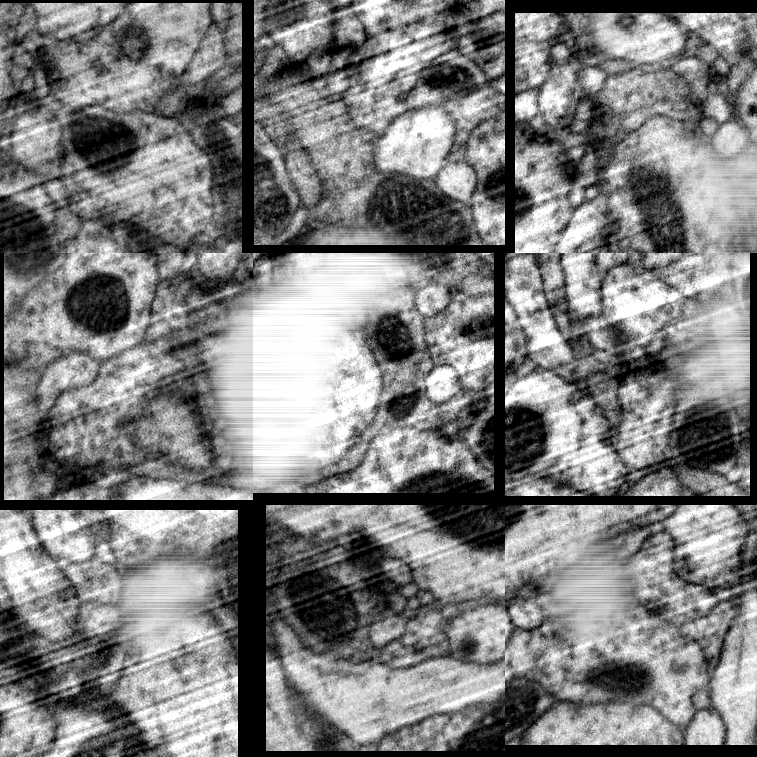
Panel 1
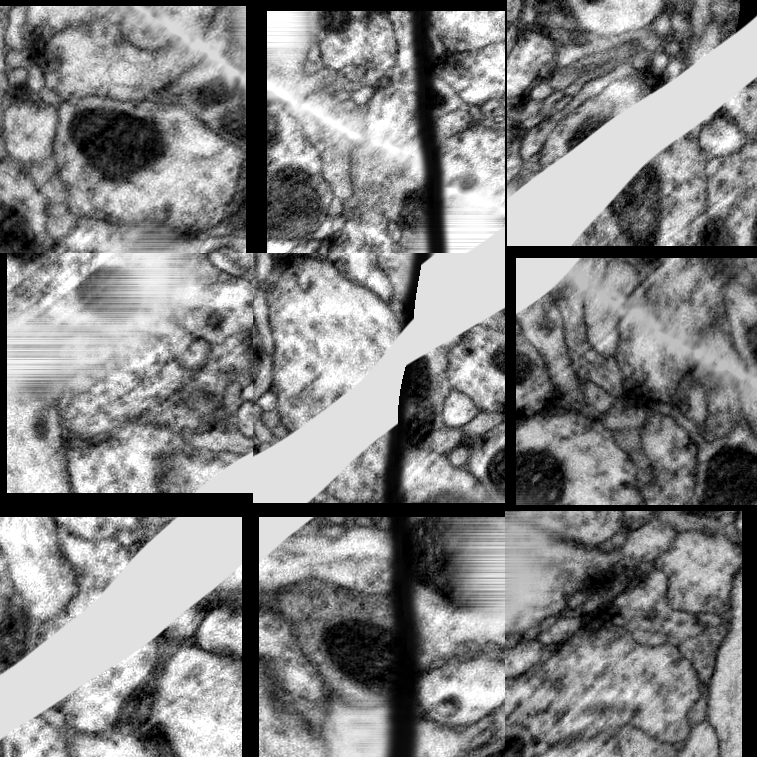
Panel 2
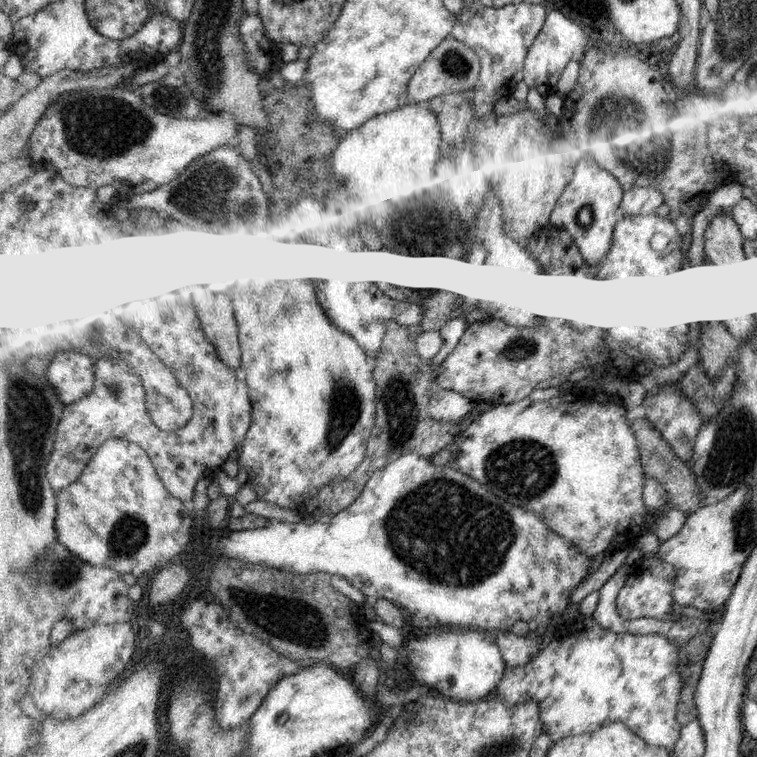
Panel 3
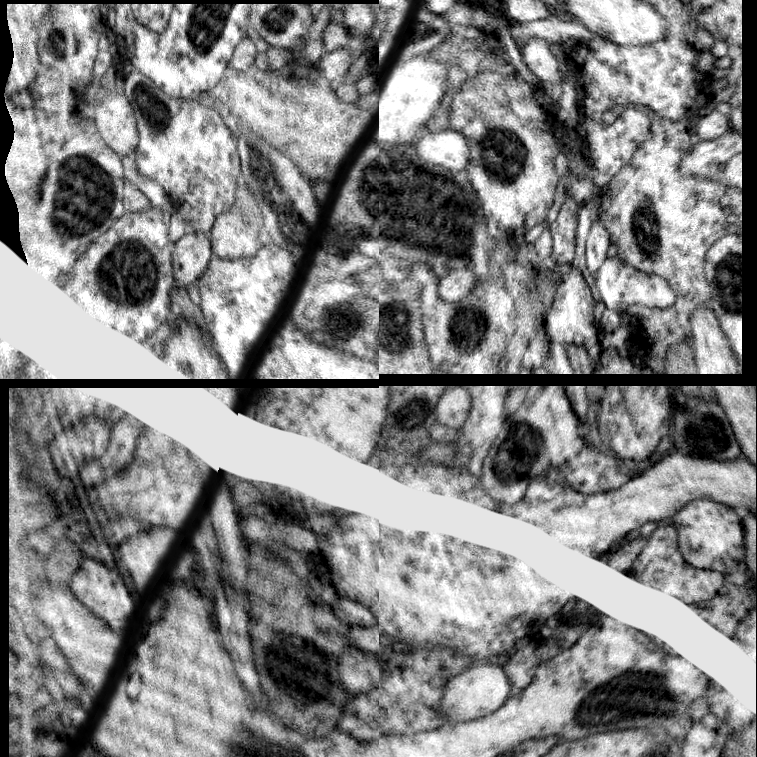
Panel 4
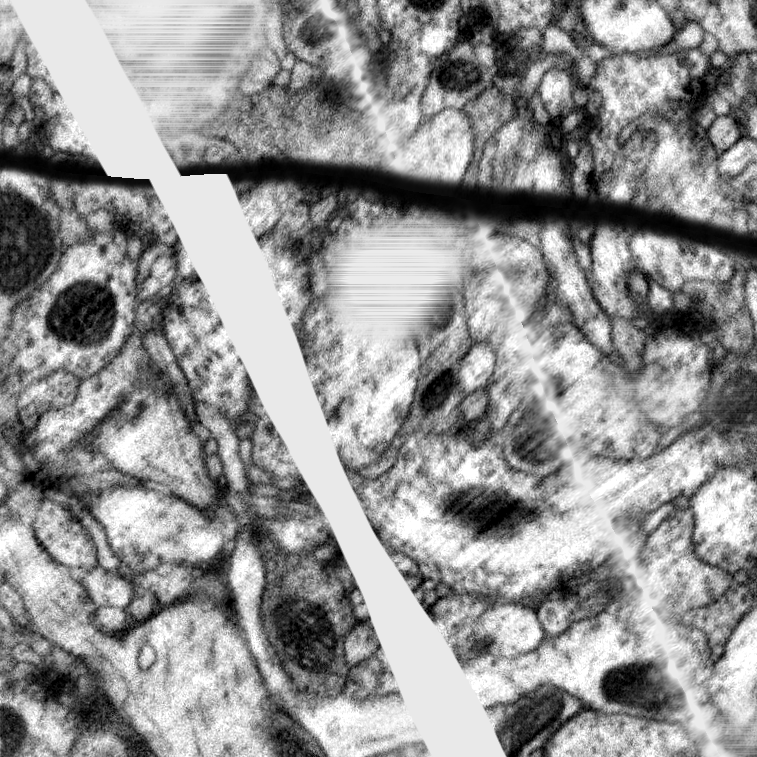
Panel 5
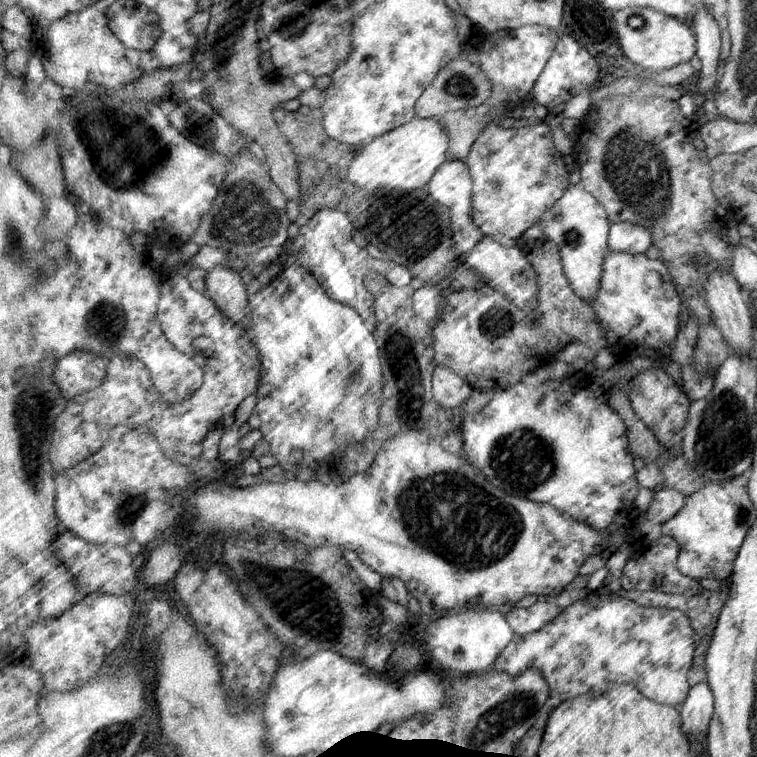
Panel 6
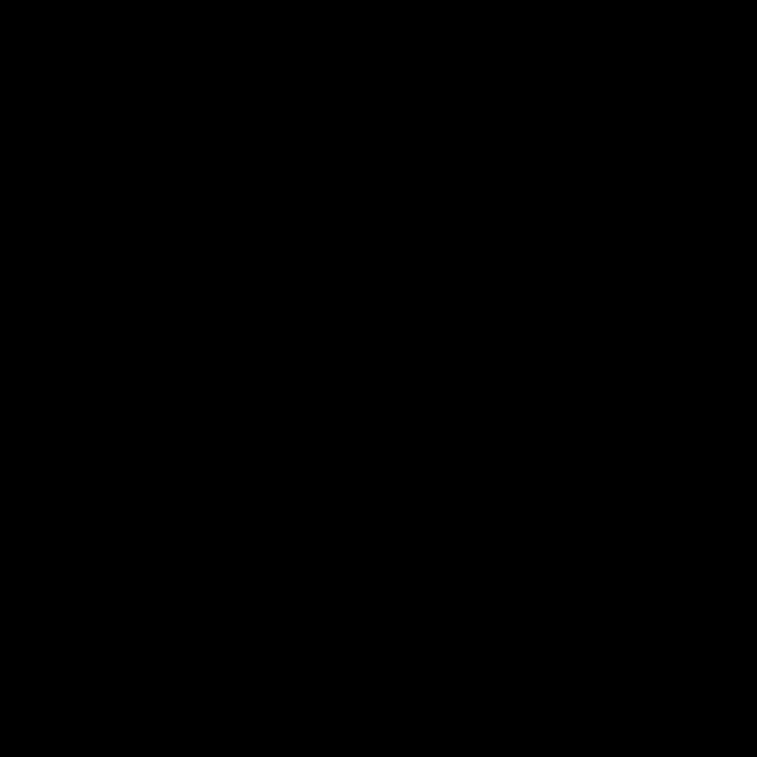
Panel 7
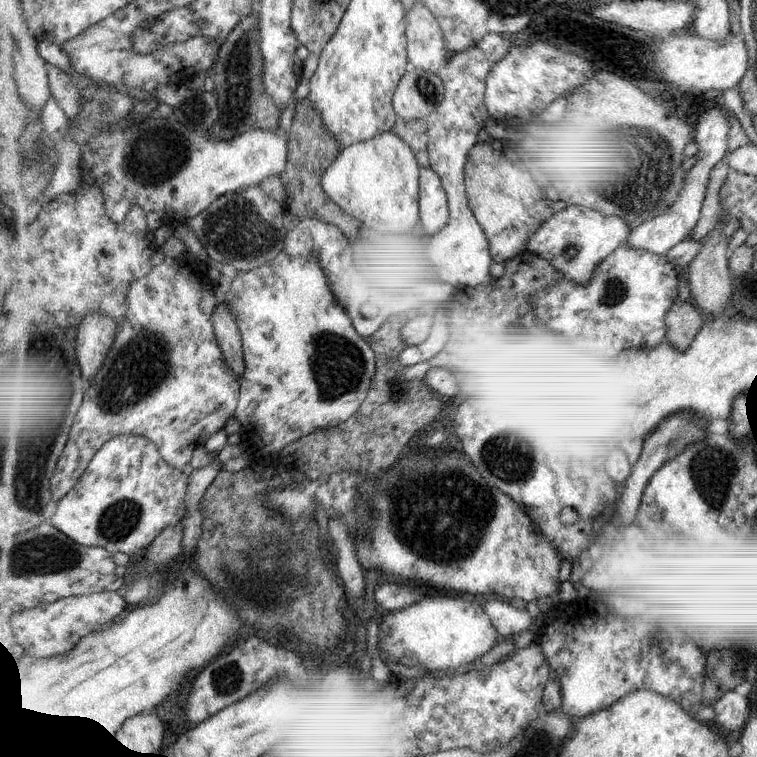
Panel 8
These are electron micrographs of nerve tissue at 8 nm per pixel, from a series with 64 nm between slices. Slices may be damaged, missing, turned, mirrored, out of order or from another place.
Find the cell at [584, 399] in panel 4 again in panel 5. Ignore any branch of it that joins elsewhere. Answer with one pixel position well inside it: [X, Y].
[560, 251]

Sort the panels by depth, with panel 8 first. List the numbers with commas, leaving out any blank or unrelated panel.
8, 3, 6, 2, 1, 5, 4

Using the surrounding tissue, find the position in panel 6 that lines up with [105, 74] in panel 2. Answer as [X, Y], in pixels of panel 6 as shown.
[99, 63]

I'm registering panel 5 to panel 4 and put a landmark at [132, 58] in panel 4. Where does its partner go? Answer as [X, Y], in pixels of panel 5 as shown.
[55, 132]

